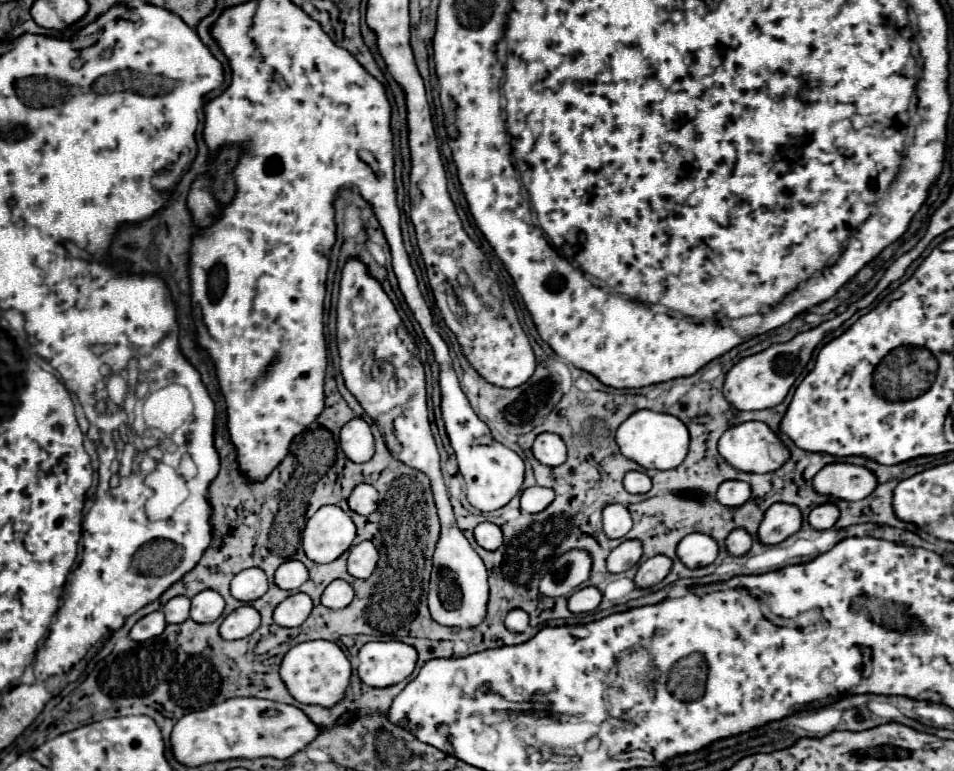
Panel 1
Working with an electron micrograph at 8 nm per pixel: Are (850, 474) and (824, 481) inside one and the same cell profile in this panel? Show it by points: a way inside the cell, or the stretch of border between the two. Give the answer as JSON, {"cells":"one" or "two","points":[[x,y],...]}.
{"cells":"one","points":[[837,476]]}

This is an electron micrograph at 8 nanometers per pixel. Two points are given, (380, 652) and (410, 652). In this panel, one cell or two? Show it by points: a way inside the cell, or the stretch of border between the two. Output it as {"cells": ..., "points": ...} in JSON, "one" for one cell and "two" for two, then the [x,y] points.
{"cells":"one","points":[[395,649]]}

